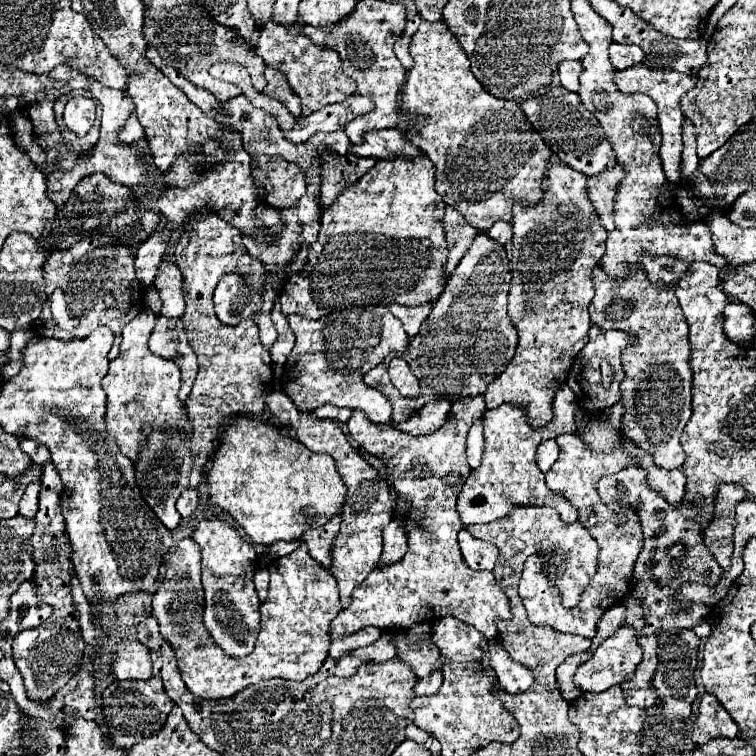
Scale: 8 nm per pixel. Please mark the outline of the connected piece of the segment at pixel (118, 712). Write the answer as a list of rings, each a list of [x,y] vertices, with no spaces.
[[[161,678],[149,680],[115,680],[103,690],[103,716],[109,728],[109,738],[117,748],[129,750],[135,742],[159,732],[173,708],[171,698],[161,686]]]

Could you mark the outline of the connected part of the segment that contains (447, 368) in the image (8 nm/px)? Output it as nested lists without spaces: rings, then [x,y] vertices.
[[[479,234],[479,236],[473,240],[473,246],[467,250],[465,258],[459,262],[459,266],[455,268],[455,272],[449,276],[447,286],[445,286],[445,292],[443,292],[443,294],[437,298],[437,302],[433,304],[433,310],[431,310],[429,318],[423,322],[423,326],[421,326],[419,334],[417,334],[417,336],[413,338],[413,342],[409,344],[409,350],[405,350],[405,354],[401,354],[401,358],[403,358],[403,360],[405,360],[405,362],[411,366],[411,370],[413,370],[415,378],[419,380],[419,386],[421,386],[419,396],[414,398],[400,398],[401,396],[398,390],[394,387],[377,387],[380,384],[388,385],[386,379],[381,379],[386,373],[383,373],[380,367],[376,368],[377,373],[375,376],[374,369],[370,370],[363,376],[363,381],[365,384],[371,387],[379,388],[379,391],[391,401],[391,404],[393,404],[393,422],[403,422],[403,420],[407,420],[407,418],[409,418],[409,416],[413,416],[413,414],[415,414],[415,412],[417,412],[417,410],[419,410],[419,408],[421,408],[425,402],[435,400],[435,398],[445,398],[445,400],[449,400],[449,402],[455,402],[455,400],[461,400],[461,398],[479,396],[479,394],[483,394],[483,392],[485,392],[487,384],[489,384],[491,380],[495,380],[495,378],[497,378],[497,376],[499,376],[499,374],[505,370],[505,366],[511,362],[511,358],[513,358],[513,354],[515,354],[515,346],[517,346],[517,332],[515,332],[515,328],[513,328],[513,324],[511,324],[511,320],[509,320],[509,316],[507,316],[507,294],[509,294],[509,284],[511,284],[511,270],[509,270],[509,260],[507,260],[507,252],[505,252],[505,248],[503,248],[501,244],[495,244],[495,242],[493,242],[489,236]]]

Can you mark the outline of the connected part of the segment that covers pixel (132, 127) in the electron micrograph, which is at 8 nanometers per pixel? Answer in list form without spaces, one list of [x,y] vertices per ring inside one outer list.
[[[131,114],[131,118],[127,120],[125,128],[121,130],[121,142],[125,144],[131,144],[131,142],[137,142],[143,138],[143,130],[141,130],[141,124],[137,122],[137,116]]]

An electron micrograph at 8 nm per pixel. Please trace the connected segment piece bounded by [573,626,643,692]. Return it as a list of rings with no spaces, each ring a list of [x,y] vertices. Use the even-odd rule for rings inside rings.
[[[621,626],[611,638],[607,638],[581,668],[575,672],[575,686],[583,692],[603,692],[615,684],[623,684],[633,678],[637,664],[643,660],[643,648],[637,644],[637,634],[631,626]]]

